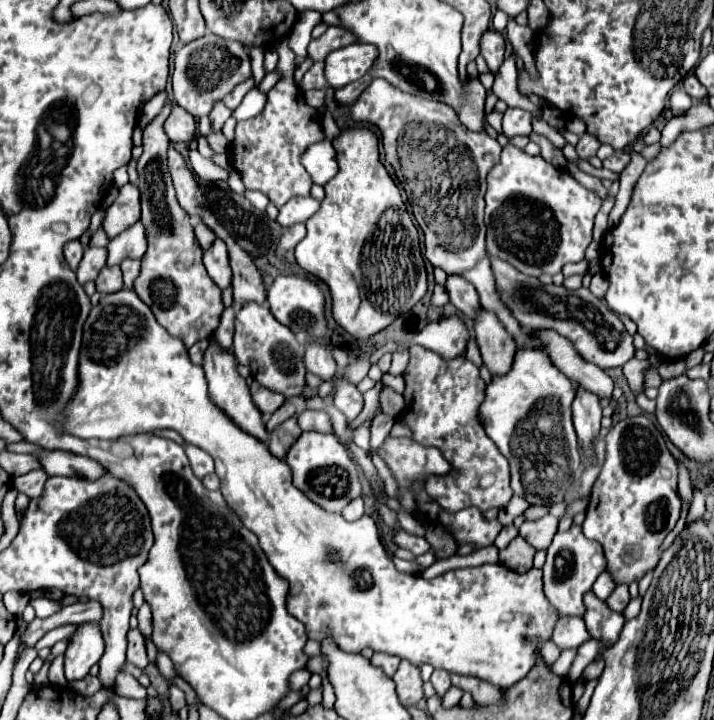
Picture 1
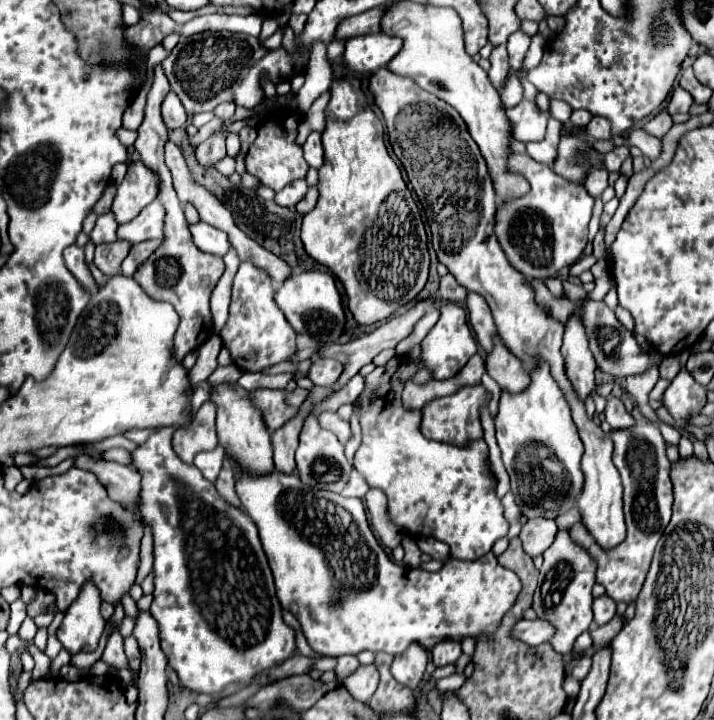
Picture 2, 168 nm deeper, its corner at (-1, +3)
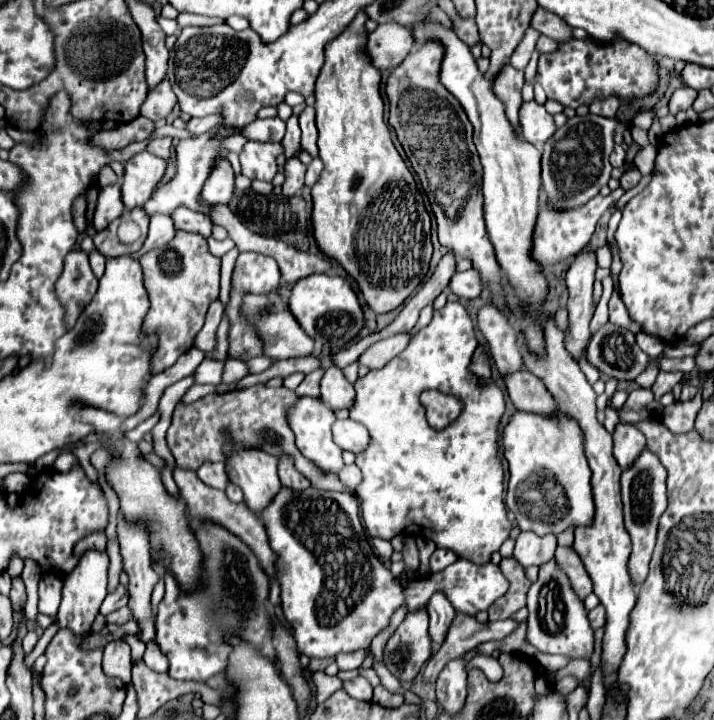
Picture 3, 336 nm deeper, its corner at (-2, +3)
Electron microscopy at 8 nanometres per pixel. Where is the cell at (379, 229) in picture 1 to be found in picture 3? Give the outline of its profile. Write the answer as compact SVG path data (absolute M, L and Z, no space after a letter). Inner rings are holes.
M360 10L348 28L324 46L324 66L316 80L316 126L320 132L318 148L324 160L324 170L312 188L312 222L314 238L320 250L338 260L344 270L358 282L364 300L378 314L398 308L422 282L428 272L432 242L430 242L430 214L424 206L422 192L416 186L412 172L392 144L388 126L384 124L384 102L380 96L382 74L372 66L364 52L368 38L364 22L366 12Z

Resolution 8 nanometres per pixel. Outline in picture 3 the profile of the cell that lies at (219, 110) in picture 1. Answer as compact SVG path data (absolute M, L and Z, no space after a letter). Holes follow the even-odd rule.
M220 162L218 166L214 166L210 178L204 184L204 194L202 198L210 204L228 204L232 200L232 192L234 192L234 172L230 162Z

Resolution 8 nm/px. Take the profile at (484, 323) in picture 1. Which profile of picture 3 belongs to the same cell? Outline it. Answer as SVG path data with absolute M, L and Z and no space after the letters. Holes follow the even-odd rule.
M528 370L510 374L506 378L506 388L510 400L522 412L532 412L542 416L554 416L558 412L554 396L548 392L544 382Z

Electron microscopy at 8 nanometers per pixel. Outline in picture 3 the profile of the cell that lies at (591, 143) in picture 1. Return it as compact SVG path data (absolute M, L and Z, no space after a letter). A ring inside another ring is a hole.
M608 96L604 100L594 100L590 104L590 112L592 114L602 114L602 116L616 116L616 110L620 106L620 98L618 96Z

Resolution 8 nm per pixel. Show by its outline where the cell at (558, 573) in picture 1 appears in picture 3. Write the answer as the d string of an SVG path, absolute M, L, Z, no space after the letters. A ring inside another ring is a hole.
M556 562L540 566L538 582L528 590L528 642L540 652L568 656L570 660L590 658L594 652L594 630L586 618L584 604L576 598L568 578L556 568Z

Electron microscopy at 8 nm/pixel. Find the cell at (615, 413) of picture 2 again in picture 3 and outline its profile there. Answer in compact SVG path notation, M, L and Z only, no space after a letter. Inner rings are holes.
M620 422L614 430L614 458L622 470L628 470L646 446L646 438L632 424Z

